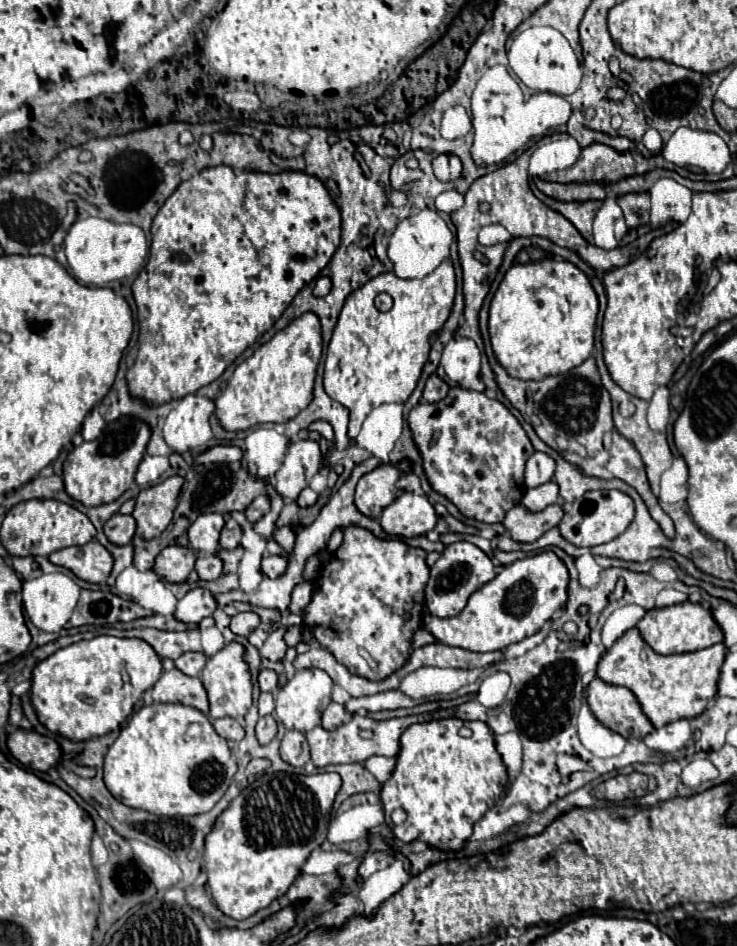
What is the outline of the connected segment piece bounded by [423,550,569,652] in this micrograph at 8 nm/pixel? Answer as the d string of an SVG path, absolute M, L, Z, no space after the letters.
M539 552L531 558L523 558L513 562L511 566L503 566L499 568L497 576L493 580L489 580L487 584L483 584L479 590L475 590L467 602L467 606L463 608L461 614L453 616L453 618L435 618L435 616L425 616L423 618L423 628L433 634L439 642L449 644L449 646L457 646L457 648L465 648L465 650L473 650L473 652L495 652L495 650L503 650L509 644L521 642L529 636L533 636L535 632L541 630L541 626L553 616L553 612L561 610L565 606L567 600L567 582L569 582L569 572L565 568L565 564L553 554L553 552Z

